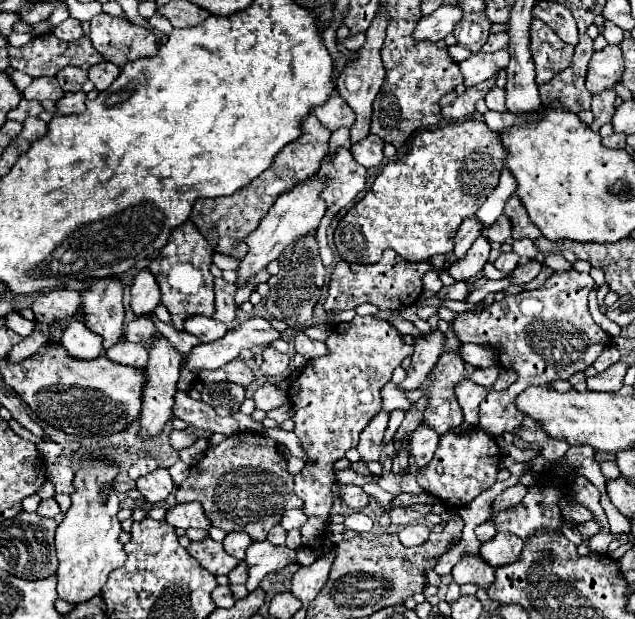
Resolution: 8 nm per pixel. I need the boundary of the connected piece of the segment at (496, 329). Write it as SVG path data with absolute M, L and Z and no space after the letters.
M553 272L543 286L493 302L481 312L461 312L455 318L455 334L461 344L475 342L493 346L499 356L499 366L513 370L517 380L503 392L489 392L481 402L479 428L493 434L517 434L523 422L523 412L515 408L515 398L529 386L551 386L555 380L567 380L579 370L591 366L601 350L609 344L609 336L593 322L587 296L595 282L581 272Z

